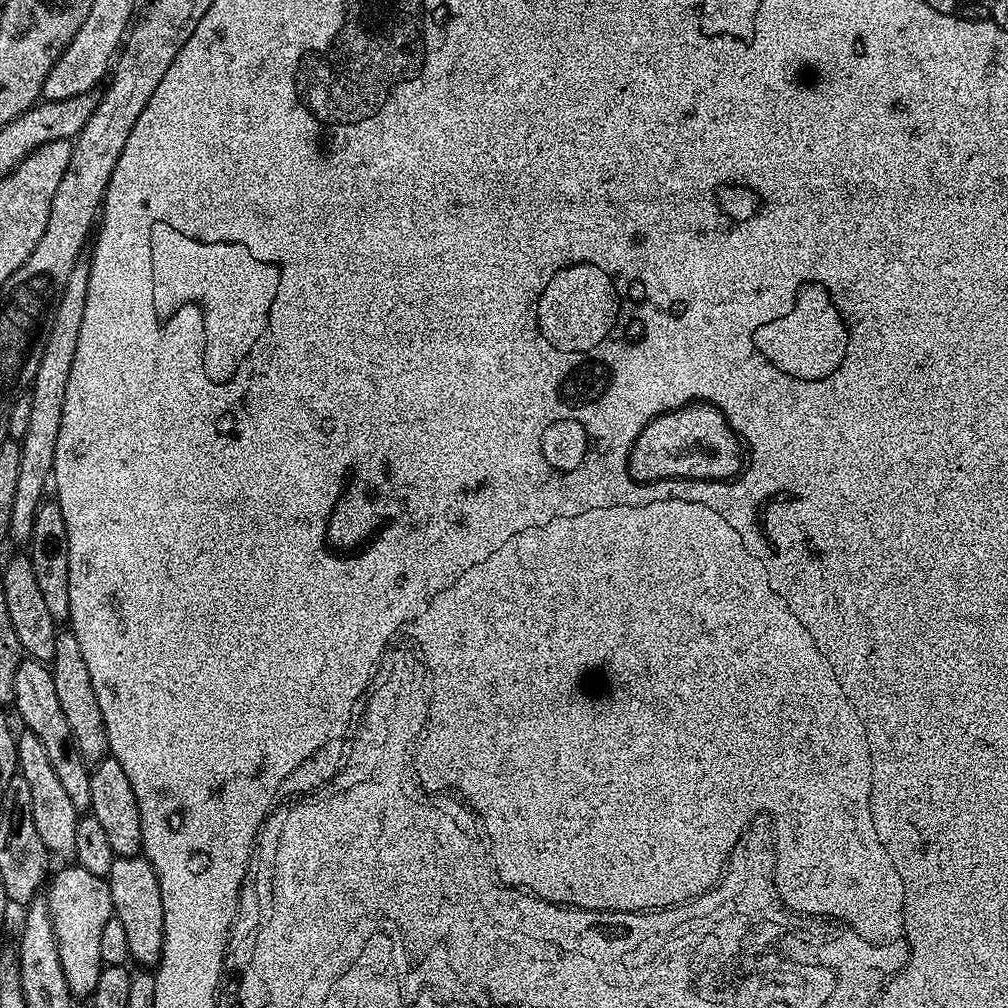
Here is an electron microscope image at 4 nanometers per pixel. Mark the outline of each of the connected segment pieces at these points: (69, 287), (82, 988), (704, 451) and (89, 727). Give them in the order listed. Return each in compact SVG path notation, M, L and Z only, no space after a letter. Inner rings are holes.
M81 258L74 270L70 270L70 278L66 278L60 305L56 307L54 322L50 326L50 338L46 338L46 350L42 350L42 362L38 362L38 374L34 374L30 385L30 422L26 425L26 434L19 440L22 470L18 474L18 486L14 489L14 511L10 518L9 537L14 540L27 541L31 537L34 514L45 499L44 487L50 484L58 430L62 430L62 406L66 406L66 382L70 382L70 366L74 366L78 333L82 330L86 311L86 290L90 290L90 263Z
M72 862L60 869L51 877L47 885L46 899L52 911L54 922L54 938L58 942L58 958L62 958L62 974L66 978L66 986L73 997L91 997L94 986L98 986L98 974L102 967L100 961L102 930L106 922L114 917L110 886L105 877L90 874L90 870L81 868Z
M697 402L654 417L638 434L628 455L628 473L642 484L655 480L708 480L708 404Z
M70 630L57 631L54 658L50 662L50 667L54 678L54 691L58 694L62 714L66 714L70 734L74 734L74 742L80 751L80 757L89 765L95 766L109 755L106 722L102 722L102 709L98 706L97 696L94 695L94 682L90 682L90 670L82 658L78 638L74 638Z

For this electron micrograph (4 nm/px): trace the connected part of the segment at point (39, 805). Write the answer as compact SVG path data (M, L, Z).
M27 730L21 731L16 736L16 759L18 761L18 775L30 782L30 798L32 799L32 813L34 814L34 826L38 829L38 838L42 838L42 846L46 846L49 857L60 859L60 862L68 862L76 855L74 846L74 830L78 813L74 802L66 795L58 774L54 774L54 766L50 766L50 758L38 734Z

